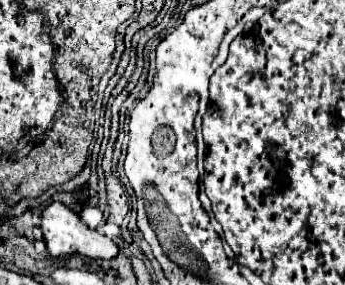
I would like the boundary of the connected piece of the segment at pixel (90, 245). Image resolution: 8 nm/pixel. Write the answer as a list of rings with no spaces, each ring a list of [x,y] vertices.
[[[51,202],[43,214],[41,214],[41,230],[43,230],[43,240],[47,244],[47,252],[51,256],[71,256],[71,254],[81,254],[81,256],[87,256],[87,258],[115,258],[119,248],[117,244],[107,238],[105,234],[97,232],[97,230],[91,230],[89,226],[85,226],[81,222],[81,218],[71,210],[67,208],[65,204],[61,202]]]

